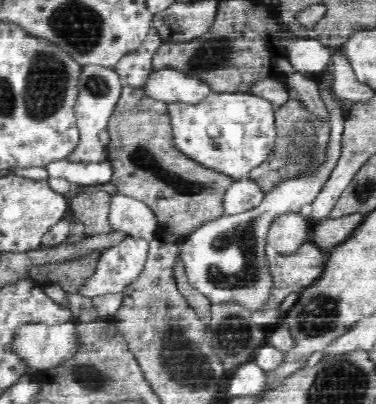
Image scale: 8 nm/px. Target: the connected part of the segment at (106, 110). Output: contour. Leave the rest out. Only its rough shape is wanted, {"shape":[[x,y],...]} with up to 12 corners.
{"shape":[[82,66],[69,162],[107,158],[99,136],[122,95],[114,68]]}

